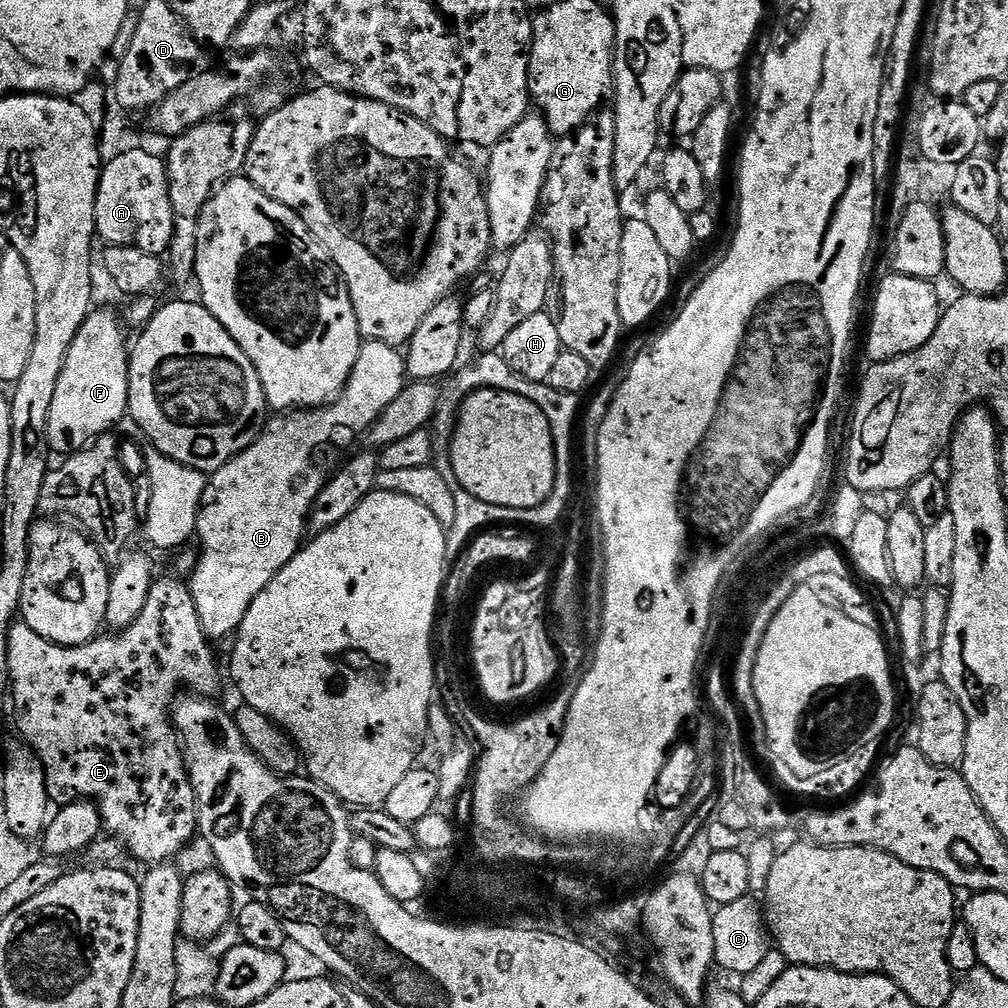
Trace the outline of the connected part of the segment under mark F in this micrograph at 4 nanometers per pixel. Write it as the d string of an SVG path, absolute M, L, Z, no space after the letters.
M97 307L95 310L89 312L88 317L86 318L86 322L82 322L82 326L78 330L78 334L74 338L74 342L72 343L72 345L70 346L70 350L66 354L66 362L62 366L62 375L60 377L58 377L58 387L55 388L55 390L54 390L54 402L50 402L50 418L48 419L48 447L49 447L49 449L51 449L51 451L53 453L64 452L63 454L71 454L73 452L78 452L78 451L80 451L81 448L86 448L86 447L88 447L89 444L93 443L93 441L95 441L97 436L103 436L105 434L111 433L113 431L112 427L114 427L116 423L117 423L116 424L116 427L117 427L117 425L119 425L121 423L121 421L123 421L125 419L125 417L128 416L128 358L130 355L130 344L129 344L129 341L128 341L128 344L126 341L124 341L125 325L122 323L122 320L121 320L122 325L120 325L119 318L116 317L115 314L112 313L110 309L108 309L108 308L100 308L99 309L99 308L100 307Z

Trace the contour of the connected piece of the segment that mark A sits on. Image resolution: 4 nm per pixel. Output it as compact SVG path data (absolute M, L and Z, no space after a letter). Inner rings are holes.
M133 150L103 165L96 195L96 235L105 245L137 248L163 257L172 244L174 210L170 202L168 165L163 159Z

